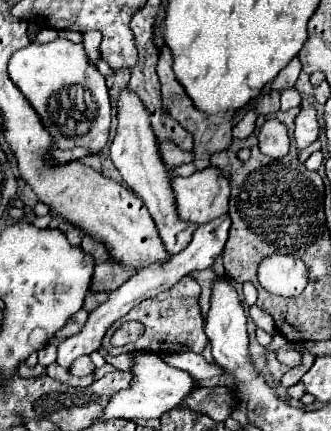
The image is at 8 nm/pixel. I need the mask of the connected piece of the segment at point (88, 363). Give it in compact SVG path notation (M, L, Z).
M82 356L82 358L78 358L78 360L74 362L74 366L70 368L70 372L72 372L74 376L88 376L88 374L92 374L94 370L96 370L96 368L94 368L90 356Z

